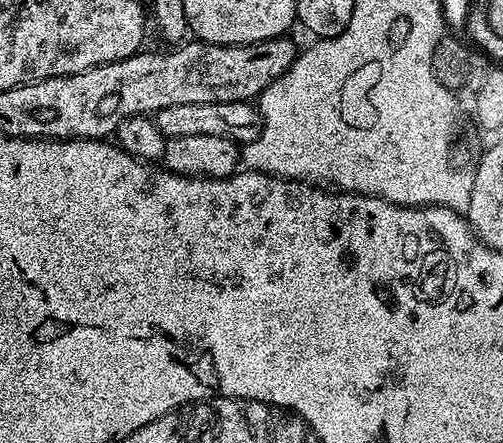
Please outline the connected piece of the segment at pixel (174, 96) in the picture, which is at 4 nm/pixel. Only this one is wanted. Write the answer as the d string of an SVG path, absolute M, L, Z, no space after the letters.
M284 36L246 45L208 45L206 41L193 39L182 44L187 63L155 63L155 114L163 107L175 107L175 103L235 103L260 98L261 92L286 73L297 57L299 45L289 40Z

